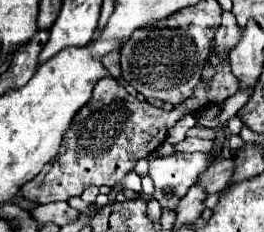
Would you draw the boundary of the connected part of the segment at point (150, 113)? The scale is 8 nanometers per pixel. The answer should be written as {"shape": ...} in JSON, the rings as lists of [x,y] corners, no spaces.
{"shape":[[[218,54],[212,56],[216,66],[216,76],[210,86],[200,82],[194,90],[194,96],[180,104],[178,110],[156,110],[146,102],[138,102],[134,96],[118,88],[118,82],[112,76],[104,76],[94,86],[92,102],[78,110],[72,120],[70,130],[64,134],[58,156],[48,162],[42,172],[22,188],[22,196],[34,204],[48,204],[58,200],[68,200],[80,196],[88,186],[110,186],[112,190],[124,190],[122,180],[128,172],[134,170],[136,162],[156,152],[156,148],[166,140],[168,128],[172,128],[184,114],[196,114],[206,102],[224,102],[234,96],[240,88],[238,78],[230,72],[228,60],[220,60]]]}

